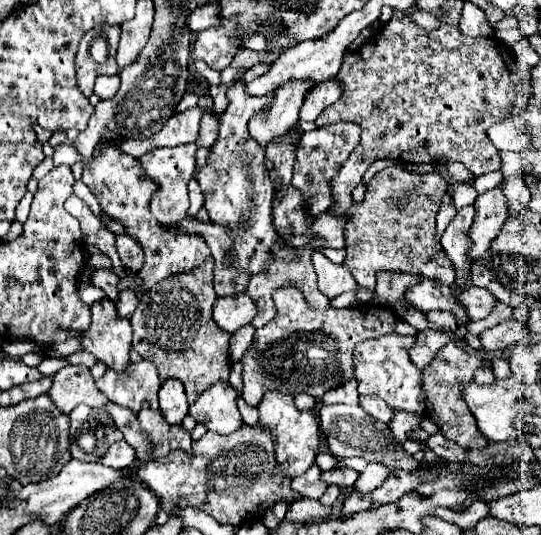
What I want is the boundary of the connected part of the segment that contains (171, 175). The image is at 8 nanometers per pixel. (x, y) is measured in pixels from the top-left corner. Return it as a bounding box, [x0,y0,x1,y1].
[140,144,196,226]

